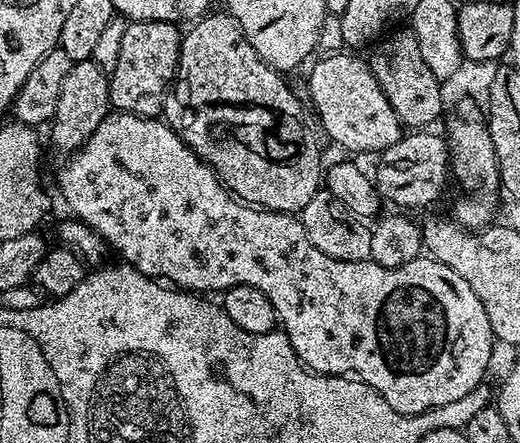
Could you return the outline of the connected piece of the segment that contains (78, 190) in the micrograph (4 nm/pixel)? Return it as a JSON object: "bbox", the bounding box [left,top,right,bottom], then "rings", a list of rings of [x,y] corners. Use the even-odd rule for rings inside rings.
{"bbox":[60,110,494,417],"rings":[[[113,110],[94,129],[94,133],[78,150],[71,152],[60,171],[60,195],[68,202],[68,207],[73,216],[91,227],[105,244],[108,243],[121,255],[127,266],[133,267],[141,275],[149,276],[157,281],[164,280],[180,289],[187,289],[192,293],[223,293],[230,290],[234,285],[250,285],[262,289],[266,297],[276,310],[276,318],[279,326],[292,345],[294,353],[304,362],[309,371],[316,371],[319,375],[347,375],[362,380],[366,385],[373,387],[390,404],[390,409],[402,413],[405,417],[421,415],[430,409],[438,409],[438,405],[450,405],[450,401],[458,401],[458,397],[466,397],[470,389],[481,386],[485,382],[484,374],[488,371],[488,362],[492,359],[492,343],[494,336],[492,326],[486,317],[486,309],[482,301],[470,289],[454,269],[439,263],[431,257],[421,257],[410,261],[406,265],[397,267],[383,267],[367,259],[362,261],[342,261],[322,253],[310,241],[303,223],[295,214],[282,211],[269,211],[267,207],[257,207],[245,203],[236,198],[227,187],[224,186],[219,175],[205,163],[191,147],[185,143],[175,127],[163,118],[149,117],[147,115],[131,115],[128,111]]]}

